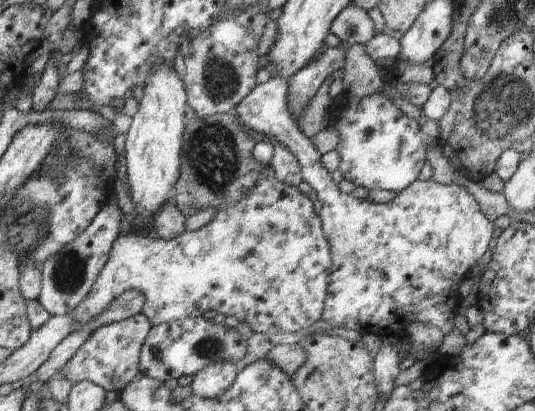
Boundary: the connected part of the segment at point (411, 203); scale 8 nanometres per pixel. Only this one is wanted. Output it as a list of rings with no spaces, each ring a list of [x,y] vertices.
[[[271,78],[265,83],[257,84],[247,97],[235,107],[240,121],[266,136],[273,136],[280,141],[297,158],[302,169],[302,181],[307,181],[317,191],[322,203],[319,217],[325,237],[330,245],[332,272],[329,275],[329,287],[325,297],[321,320],[329,325],[358,331],[362,336],[370,333],[367,327],[387,327],[401,323],[407,329],[407,323],[417,321],[419,339],[415,333],[398,333],[402,340],[411,341],[410,355],[417,361],[419,353],[438,351],[443,337],[454,330],[453,319],[460,307],[459,284],[469,276],[471,267],[489,249],[492,237],[498,232],[493,223],[482,212],[476,199],[459,184],[440,184],[433,179],[415,180],[407,189],[400,191],[393,201],[375,203],[341,192],[333,182],[331,173],[321,163],[321,154],[310,139],[297,128],[289,109],[286,97],[288,83],[281,78]]]

